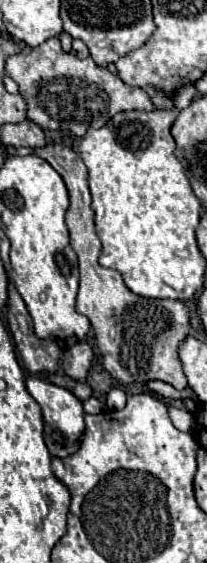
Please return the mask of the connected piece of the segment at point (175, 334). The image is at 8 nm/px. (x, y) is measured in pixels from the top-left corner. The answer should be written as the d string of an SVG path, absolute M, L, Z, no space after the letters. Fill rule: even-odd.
M68 146L34 148L34 154L44 158L64 180L70 194L70 208L66 212L66 226L70 230L70 246L78 254L80 264L80 290L76 298L76 312L84 314L96 334L96 344L102 354L102 366L110 376L124 384L146 384L160 380L178 390L186 388L186 376L178 356L180 344L190 332L190 310L180 300L154 300L134 294L126 288L116 270L106 270L98 264L102 242L94 226L92 196L88 190L88 172L78 154ZM116 330L114 338L110 332Z

